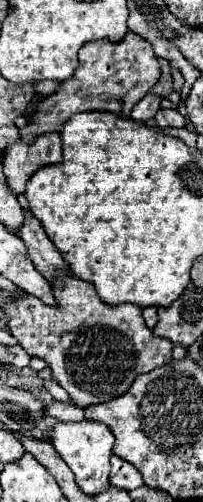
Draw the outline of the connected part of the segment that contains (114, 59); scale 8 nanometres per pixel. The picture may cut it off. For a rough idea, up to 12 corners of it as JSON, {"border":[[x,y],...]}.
{"border":[[135,32],[87,42],[79,66],[39,102],[23,140],[71,114],[131,108],[159,80]]}

